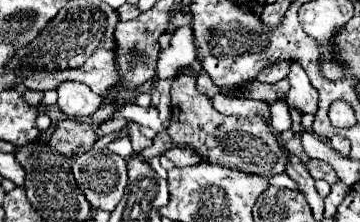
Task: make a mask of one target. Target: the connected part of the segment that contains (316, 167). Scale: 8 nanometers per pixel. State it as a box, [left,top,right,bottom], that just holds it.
[305,159,338,185]

